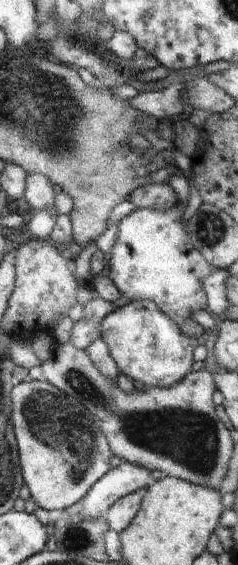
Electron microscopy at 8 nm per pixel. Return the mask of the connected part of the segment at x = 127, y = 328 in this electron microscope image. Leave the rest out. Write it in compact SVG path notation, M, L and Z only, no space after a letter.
M137 299L111 311L100 322L101 338L106 341L110 354L121 372L125 372L135 382L143 382L146 388L169 388L179 383L191 372L193 366L193 350L197 346L198 338L185 336L174 320L167 316L154 301Z

